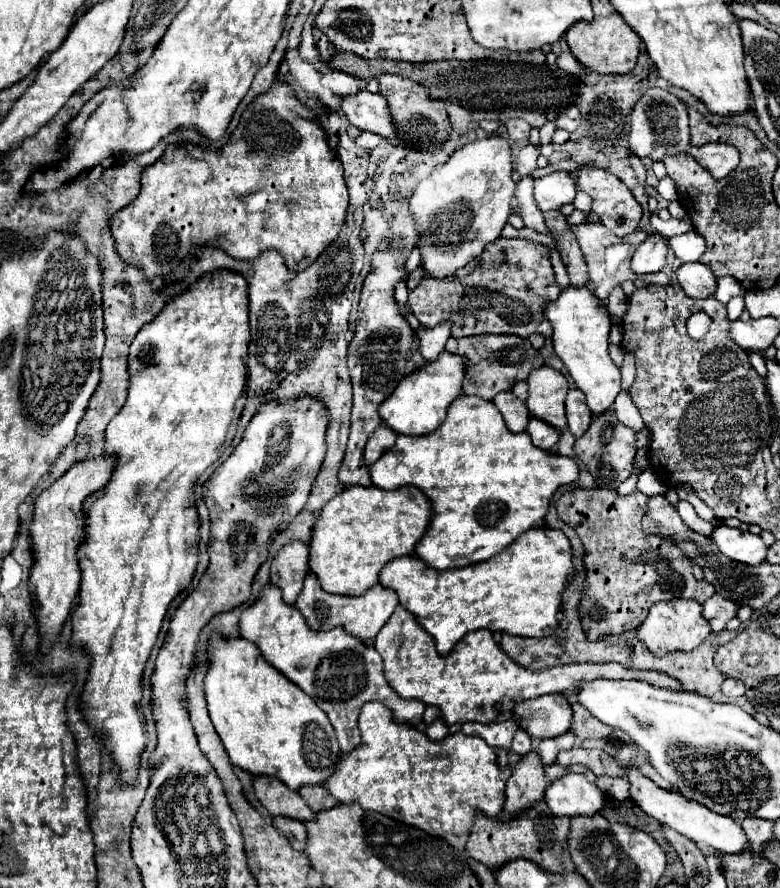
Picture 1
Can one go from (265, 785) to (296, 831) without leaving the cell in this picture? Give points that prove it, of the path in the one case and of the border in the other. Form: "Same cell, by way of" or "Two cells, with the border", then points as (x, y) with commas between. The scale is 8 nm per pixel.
Two cells, with the border (270, 817), (283, 816), (286, 818), (299, 820), (305, 823)

